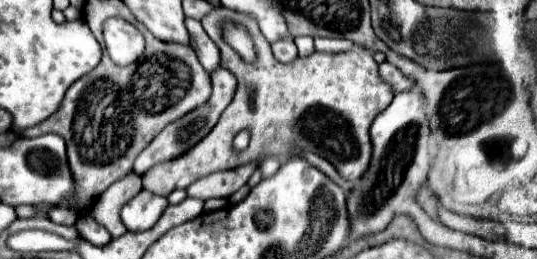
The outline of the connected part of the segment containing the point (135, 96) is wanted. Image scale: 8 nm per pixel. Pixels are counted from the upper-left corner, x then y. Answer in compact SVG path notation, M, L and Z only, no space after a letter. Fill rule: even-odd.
M140 24L140 30L146 38L146 52L136 62L116 66L110 56L104 54L90 74L68 88L56 114L22 134L32 138L52 132L66 140L68 162L78 186L74 204L62 206L76 210L78 217L86 215L86 210L110 184L132 172L138 152L142 152L166 124L198 108L202 96L208 96L212 90L210 74L198 64L192 46L166 44L154 38L144 24Z

